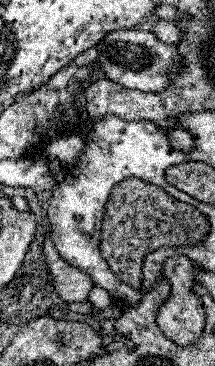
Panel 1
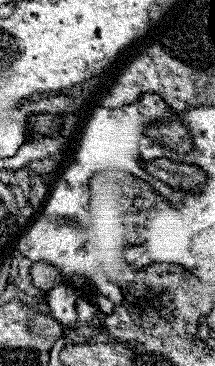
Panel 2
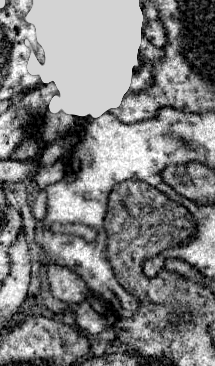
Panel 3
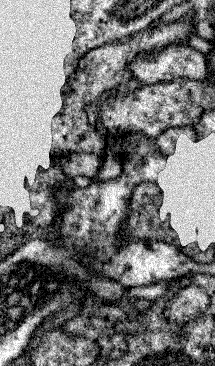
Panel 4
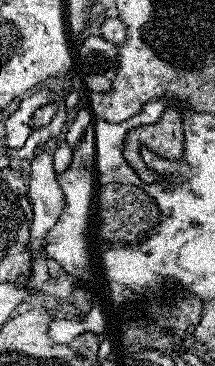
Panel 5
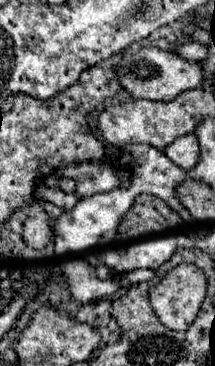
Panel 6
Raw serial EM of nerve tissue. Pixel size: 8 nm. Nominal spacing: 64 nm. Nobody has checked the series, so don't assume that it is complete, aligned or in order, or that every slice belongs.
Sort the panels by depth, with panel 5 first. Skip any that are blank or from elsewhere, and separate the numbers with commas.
5, 2, 3, 1, 6, 4

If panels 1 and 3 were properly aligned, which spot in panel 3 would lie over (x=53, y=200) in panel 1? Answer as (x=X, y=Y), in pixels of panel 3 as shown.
(x=50, y=199)

